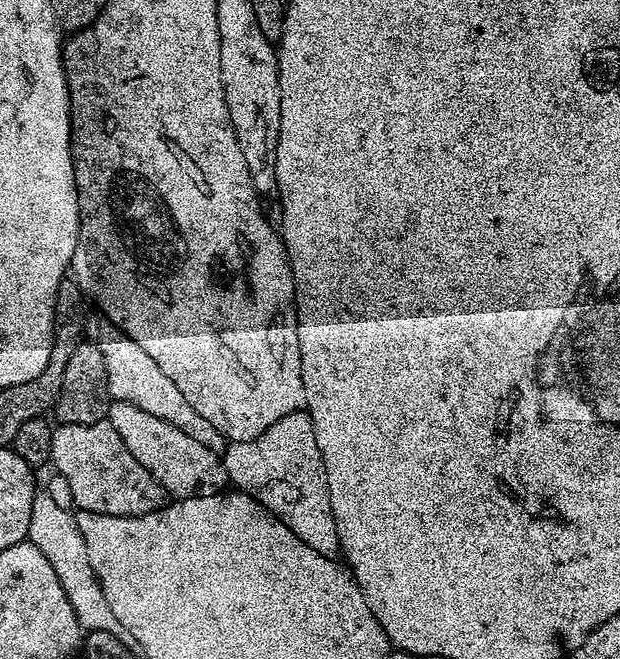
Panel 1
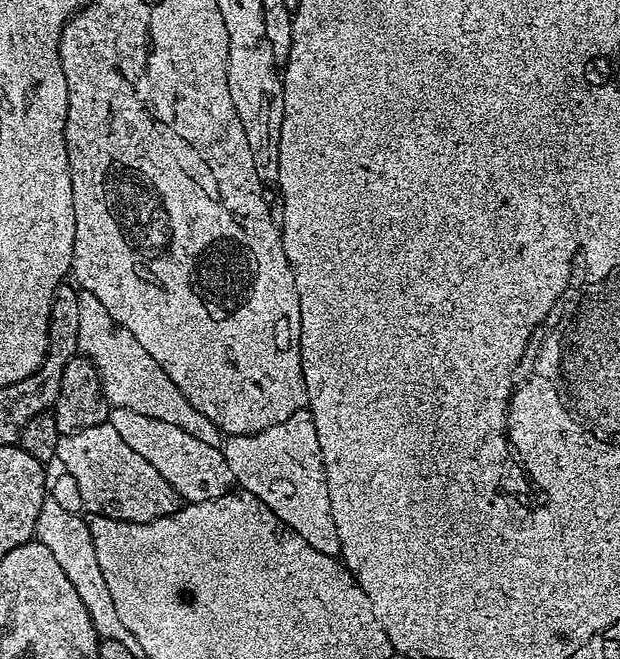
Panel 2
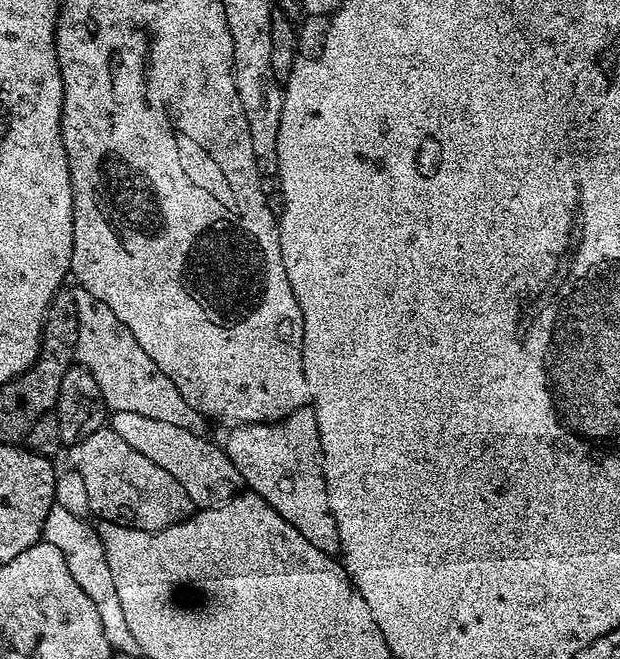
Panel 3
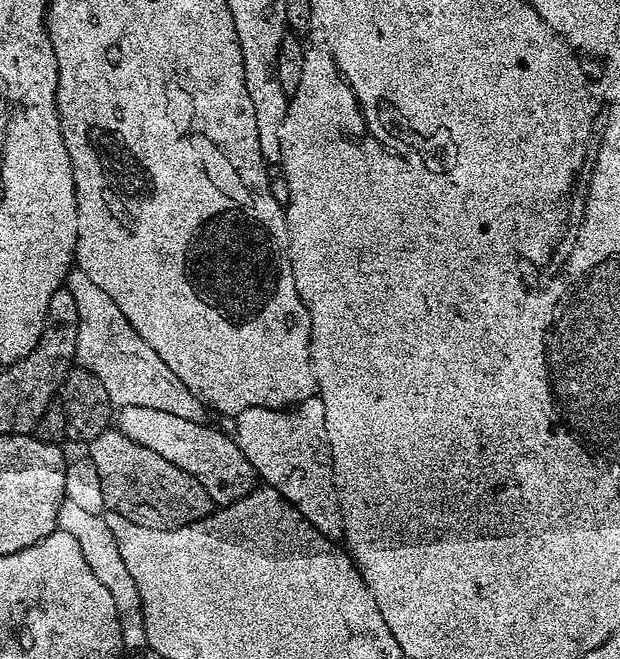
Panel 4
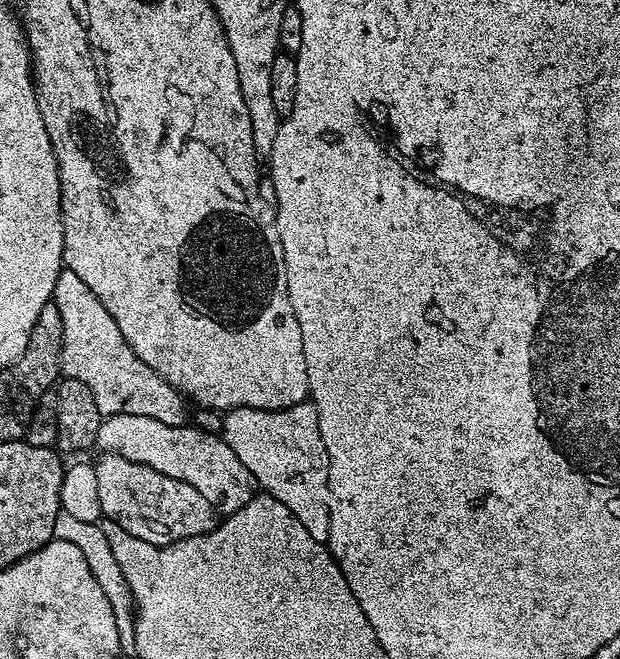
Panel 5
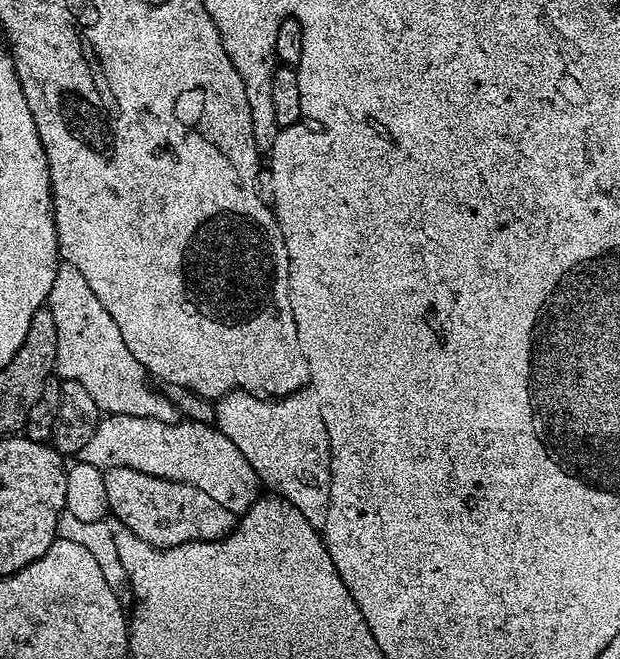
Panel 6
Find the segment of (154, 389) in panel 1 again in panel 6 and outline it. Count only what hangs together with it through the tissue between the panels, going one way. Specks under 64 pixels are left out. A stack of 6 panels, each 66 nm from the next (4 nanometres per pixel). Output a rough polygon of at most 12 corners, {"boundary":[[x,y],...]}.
{"boundary":[[73,264],[46,306],[54,372],[101,413],[179,423]]}

